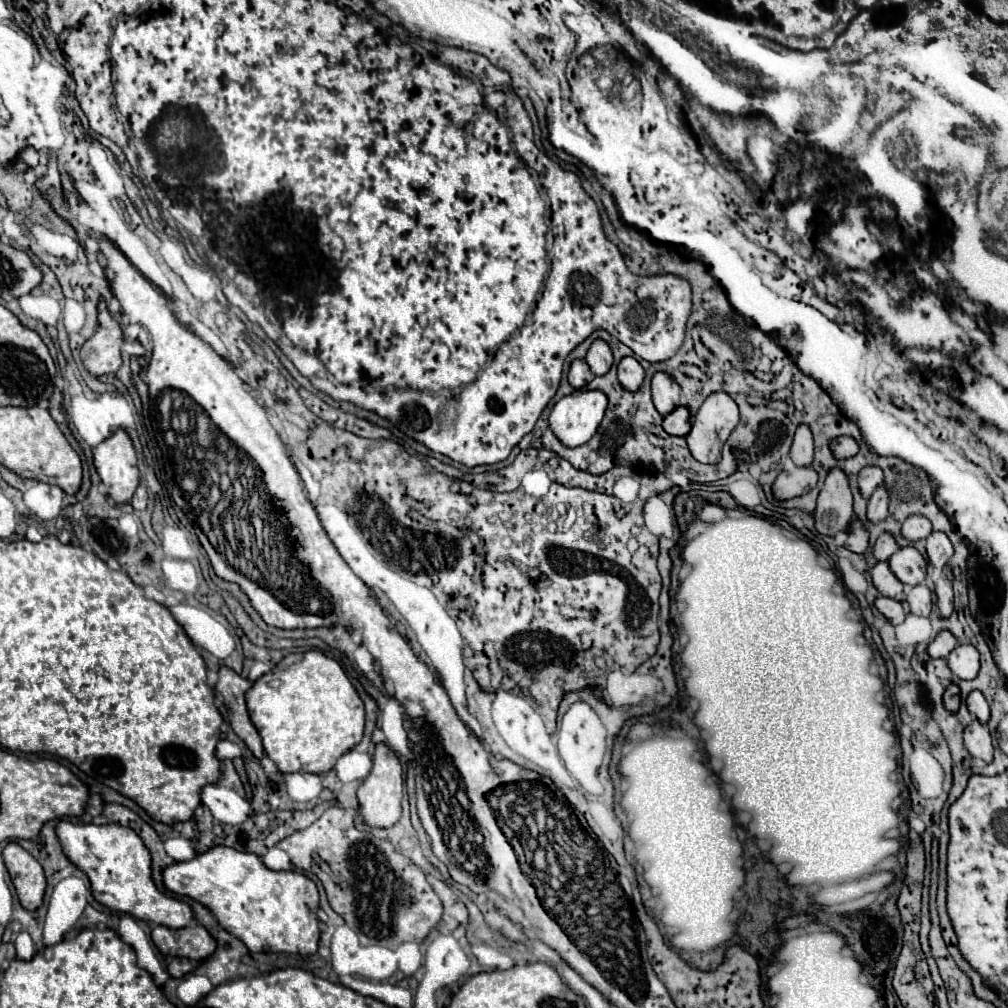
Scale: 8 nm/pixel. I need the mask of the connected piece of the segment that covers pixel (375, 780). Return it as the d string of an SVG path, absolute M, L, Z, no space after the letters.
M376 744L374 766L368 778L358 788L358 804L360 804L360 814L364 818L364 824L372 828L390 828L400 820L400 814L402 814L400 802L402 802L402 788L404 788L402 774L404 770L398 756L386 744Z

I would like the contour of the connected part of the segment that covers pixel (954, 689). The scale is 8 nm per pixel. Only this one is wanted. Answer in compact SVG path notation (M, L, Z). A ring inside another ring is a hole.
M950 684L944 692L944 706L948 712L958 712L960 708L960 688L956 684Z

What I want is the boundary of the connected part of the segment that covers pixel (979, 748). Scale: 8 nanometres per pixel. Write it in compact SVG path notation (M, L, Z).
M972 720L972 724L964 730L964 746L974 758L992 762L992 738L988 728L978 720Z

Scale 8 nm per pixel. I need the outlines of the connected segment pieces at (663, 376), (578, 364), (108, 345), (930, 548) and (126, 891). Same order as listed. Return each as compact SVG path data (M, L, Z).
M656 372L652 378L652 400L656 410L666 416L682 404L680 386L666 372Z
M574 360L572 362L570 372L568 372L568 382L572 384L572 388L582 390L592 378L594 378L594 374L590 372L590 368L588 368L588 364L584 360Z
M100 302L98 310L100 310L98 314L100 326L96 334L80 348L80 358L84 368L94 376L114 374L120 368L122 364L120 348L124 342L120 324L110 316L104 302Z
M932 532L928 536L928 540L926 540L926 552L928 552L930 564L936 570L942 570L948 564L948 560L952 558L952 554L954 554L952 542L942 532Z
M60 820L56 824L56 836L60 840L66 858L88 876L90 890L96 902L104 904L110 910L130 914L132 918L144 922L162 924L172 930L184 928L194 920L194 914L186 902L166 896L154 886L148 850L144 848L140 836L132 832L132 828L124 828L120 824L98 826L98 824L74 824L70 820Z

